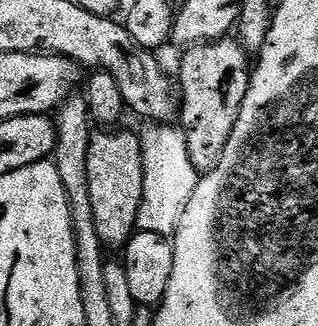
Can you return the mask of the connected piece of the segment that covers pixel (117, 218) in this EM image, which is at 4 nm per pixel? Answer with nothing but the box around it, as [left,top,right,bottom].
[86,127,144,251]

